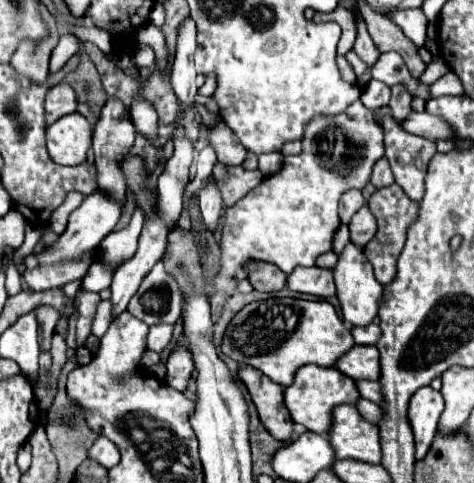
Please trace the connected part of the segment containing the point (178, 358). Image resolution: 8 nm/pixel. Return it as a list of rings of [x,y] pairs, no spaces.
[[[178,346],[178,350],[174,350],[174,354],[170,354],[168,362],[166,362],[166,382],[184,392],[188,380],[190,380],[190,374],[194,370],[194,362],[192,362],[192,354],[184,348],[184,346]]]

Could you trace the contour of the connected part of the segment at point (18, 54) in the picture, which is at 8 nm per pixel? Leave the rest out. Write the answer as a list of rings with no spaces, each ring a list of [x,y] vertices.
[[[42,4],[42,18],[46,20],[46,26],[50,30],[50,36],[40,42],[40,44],[32,44],[32,42],[22,42],[18,46],[18,50],[12,56],[12,68],[22,74],[24,78],[28,78],[34,84],[44,84],[48,78],[48,60],[52,50],[58,44],[58,28],[54,18],[48,14],[46,6]]]

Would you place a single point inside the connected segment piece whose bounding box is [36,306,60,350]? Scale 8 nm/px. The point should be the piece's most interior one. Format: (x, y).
(46, 316)

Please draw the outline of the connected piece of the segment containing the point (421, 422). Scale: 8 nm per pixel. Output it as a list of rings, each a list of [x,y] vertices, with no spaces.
[[[426,386],[412,394],[408,404],[408,420],[416,440],[416,460],[422,460],[424,454],[430,450],[442,410],[444,398],[438,390]]]

